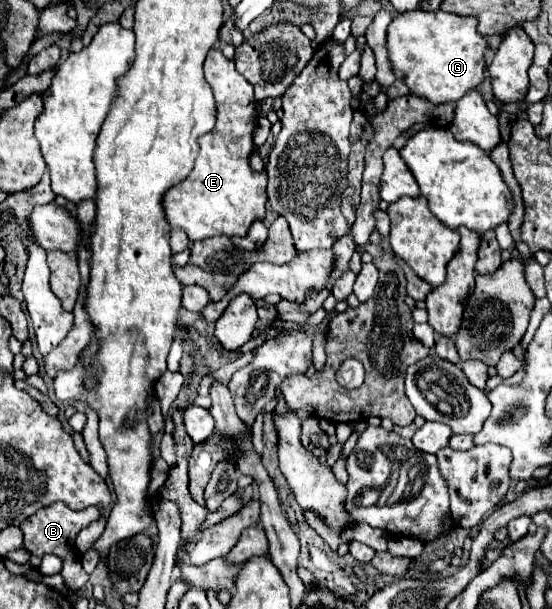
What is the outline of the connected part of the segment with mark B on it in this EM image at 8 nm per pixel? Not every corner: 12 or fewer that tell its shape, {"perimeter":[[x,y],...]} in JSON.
{"perimeter":[[53,502],[23,524],[23,546],[65,560],[63,580],[87,584],[75,552],[81,528],[99,520],[97,506],[71,510]]}

